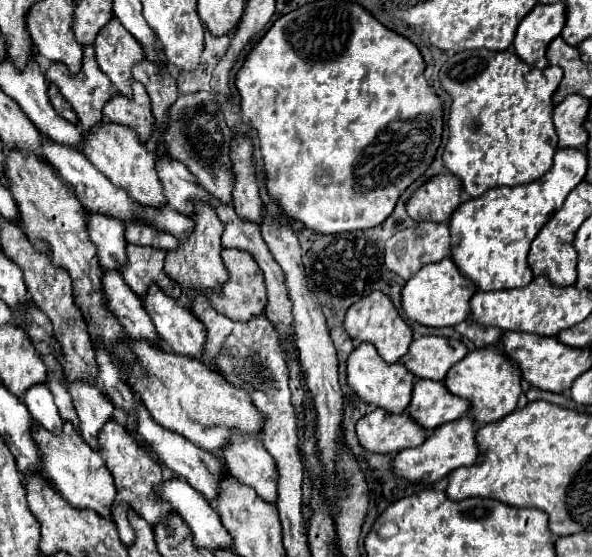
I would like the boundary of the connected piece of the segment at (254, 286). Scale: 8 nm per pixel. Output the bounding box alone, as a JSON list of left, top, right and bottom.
[207,249,267,321]

